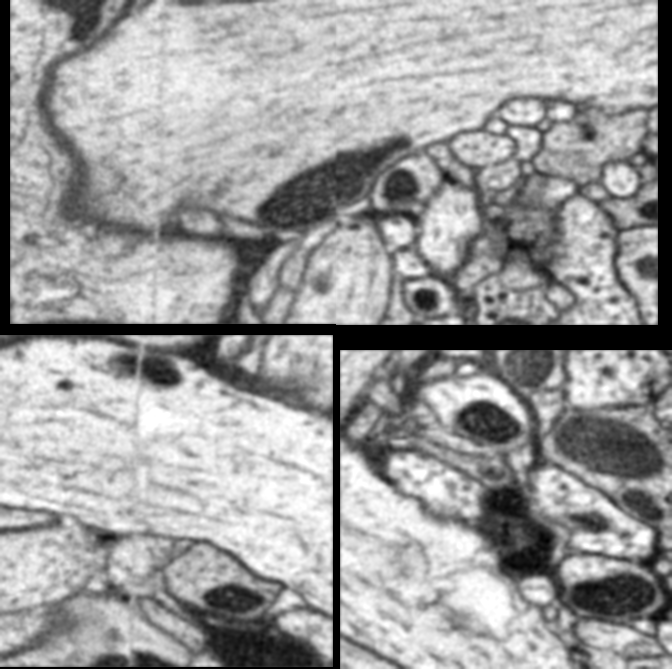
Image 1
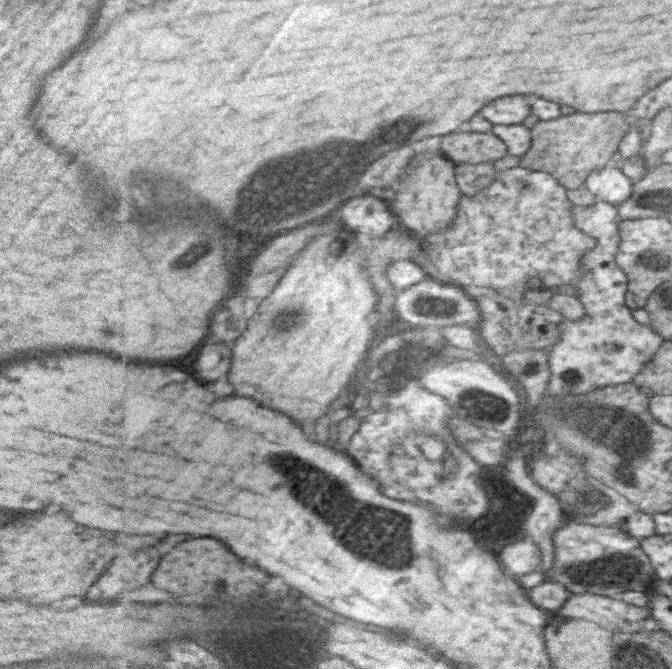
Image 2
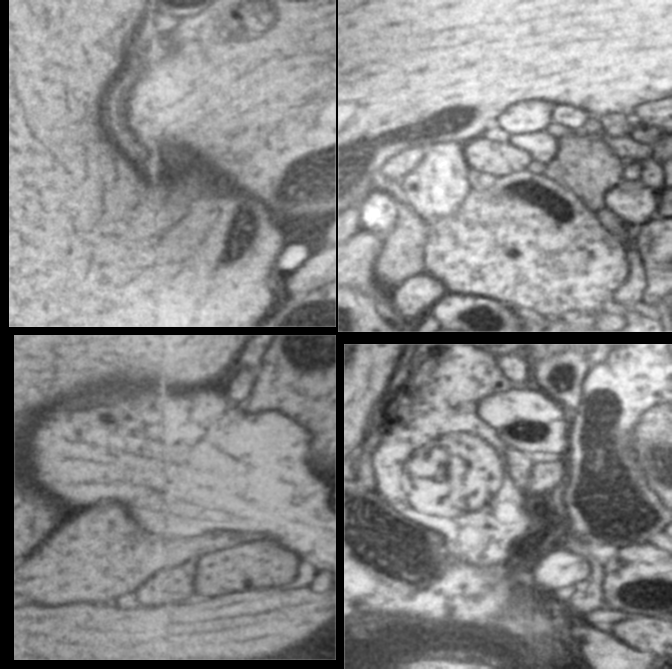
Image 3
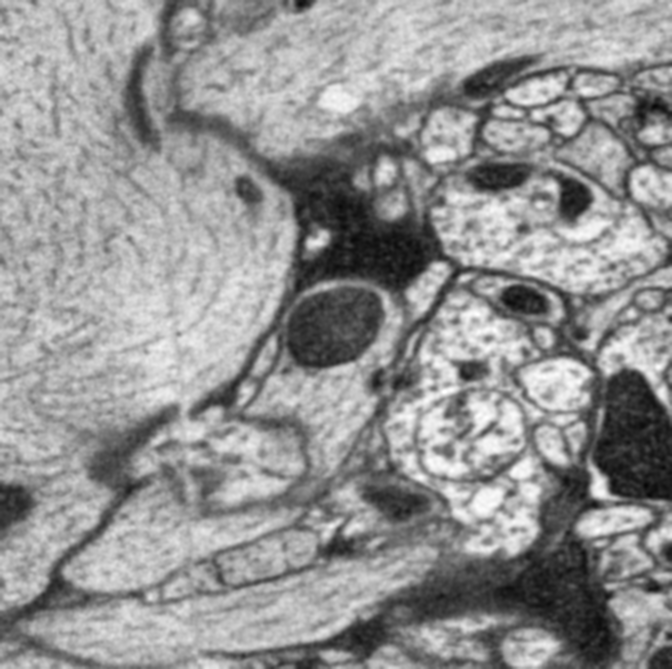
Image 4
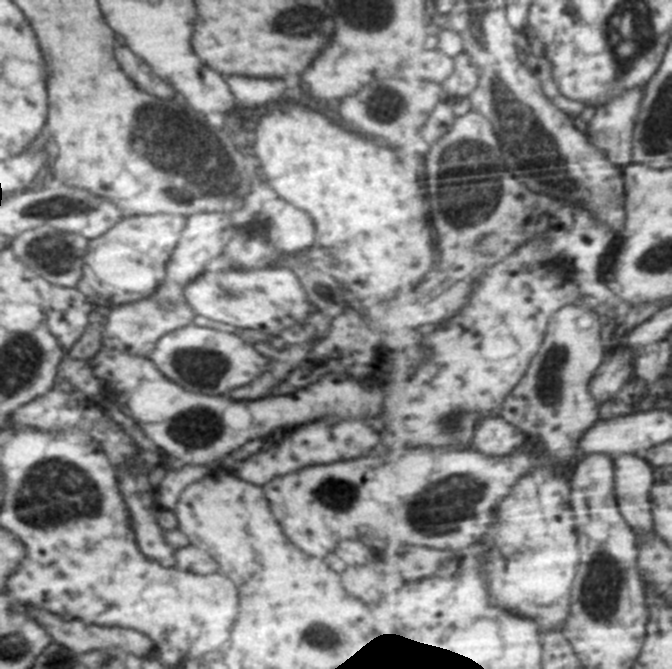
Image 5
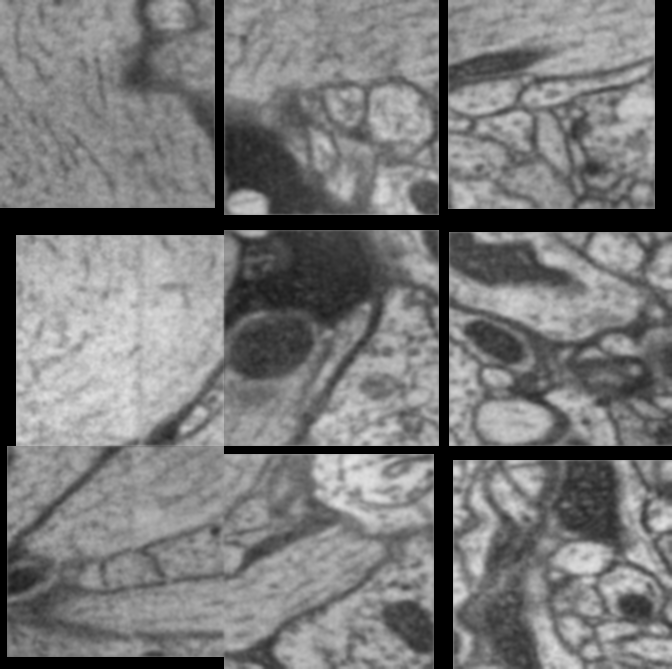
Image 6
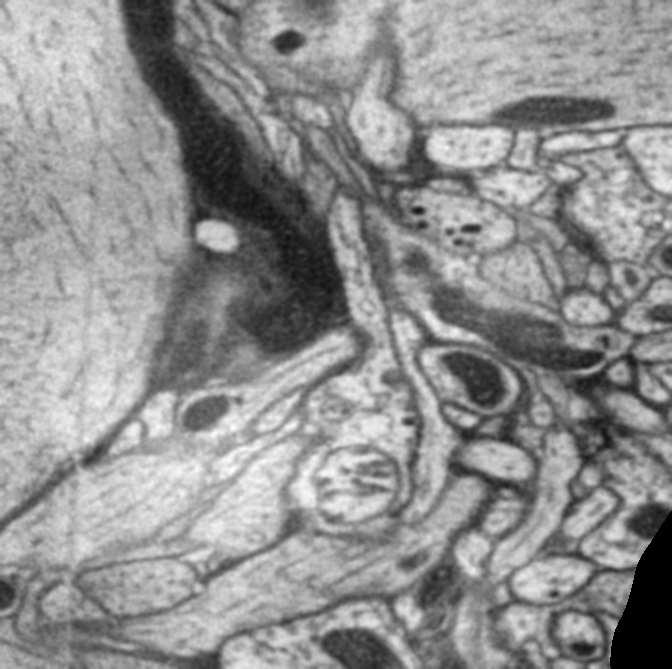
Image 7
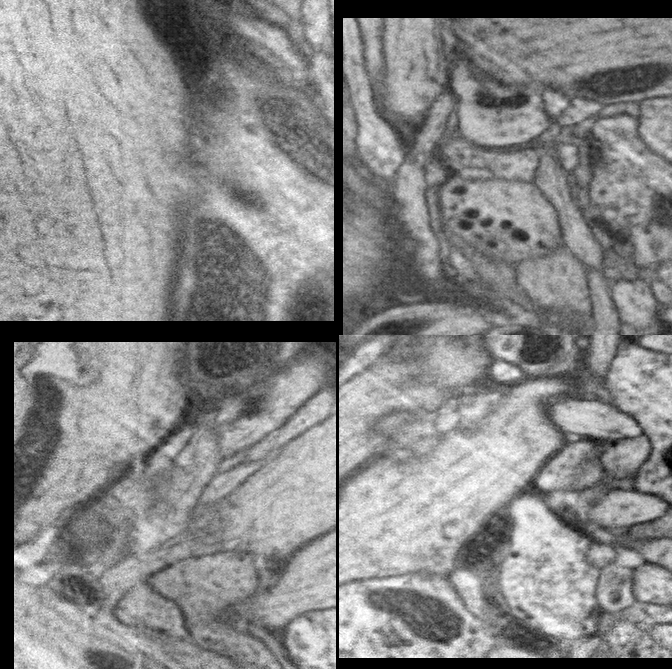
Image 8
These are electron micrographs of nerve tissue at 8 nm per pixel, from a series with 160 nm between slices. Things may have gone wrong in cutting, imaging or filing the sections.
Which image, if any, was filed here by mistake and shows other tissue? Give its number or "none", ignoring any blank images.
5

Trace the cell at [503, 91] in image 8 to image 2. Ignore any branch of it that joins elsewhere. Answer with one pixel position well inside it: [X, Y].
[512, 110]

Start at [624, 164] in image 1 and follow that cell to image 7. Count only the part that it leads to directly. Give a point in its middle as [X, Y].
[582, 306]

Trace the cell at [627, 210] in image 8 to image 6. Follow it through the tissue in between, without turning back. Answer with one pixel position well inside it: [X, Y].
[631, 128]

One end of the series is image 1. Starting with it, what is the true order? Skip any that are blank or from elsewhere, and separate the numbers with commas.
1, 2, 3, 4, 6, 7, 8

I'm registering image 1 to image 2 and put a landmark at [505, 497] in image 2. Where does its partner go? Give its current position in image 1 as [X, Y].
[523, 526]

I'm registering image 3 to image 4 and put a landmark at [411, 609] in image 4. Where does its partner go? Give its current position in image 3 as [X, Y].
[379, 643]

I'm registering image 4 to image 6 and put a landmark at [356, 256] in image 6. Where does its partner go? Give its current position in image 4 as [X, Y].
[411, 234]

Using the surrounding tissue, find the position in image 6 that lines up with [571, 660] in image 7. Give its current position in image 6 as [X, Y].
[634, 627]

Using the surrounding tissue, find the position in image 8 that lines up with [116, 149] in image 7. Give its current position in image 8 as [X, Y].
[140, 119]

